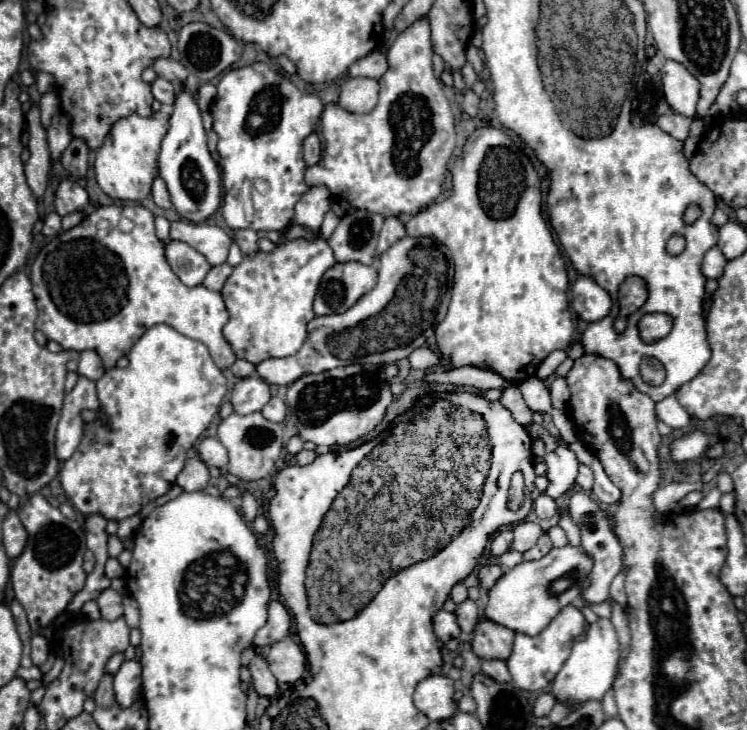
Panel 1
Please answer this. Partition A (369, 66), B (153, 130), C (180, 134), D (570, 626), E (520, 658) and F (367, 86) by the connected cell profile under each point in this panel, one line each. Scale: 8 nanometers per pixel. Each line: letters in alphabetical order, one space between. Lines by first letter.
A
B
C
D E
F

